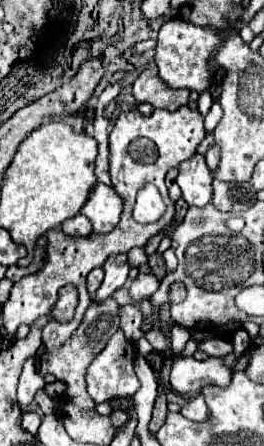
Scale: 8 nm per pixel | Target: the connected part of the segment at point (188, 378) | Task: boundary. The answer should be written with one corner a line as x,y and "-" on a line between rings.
179,357
173,363
171,373
171,387
177,393
201,391
205,385
229,385
231,369
219,359
209,357
207,361
197,361
195,357

